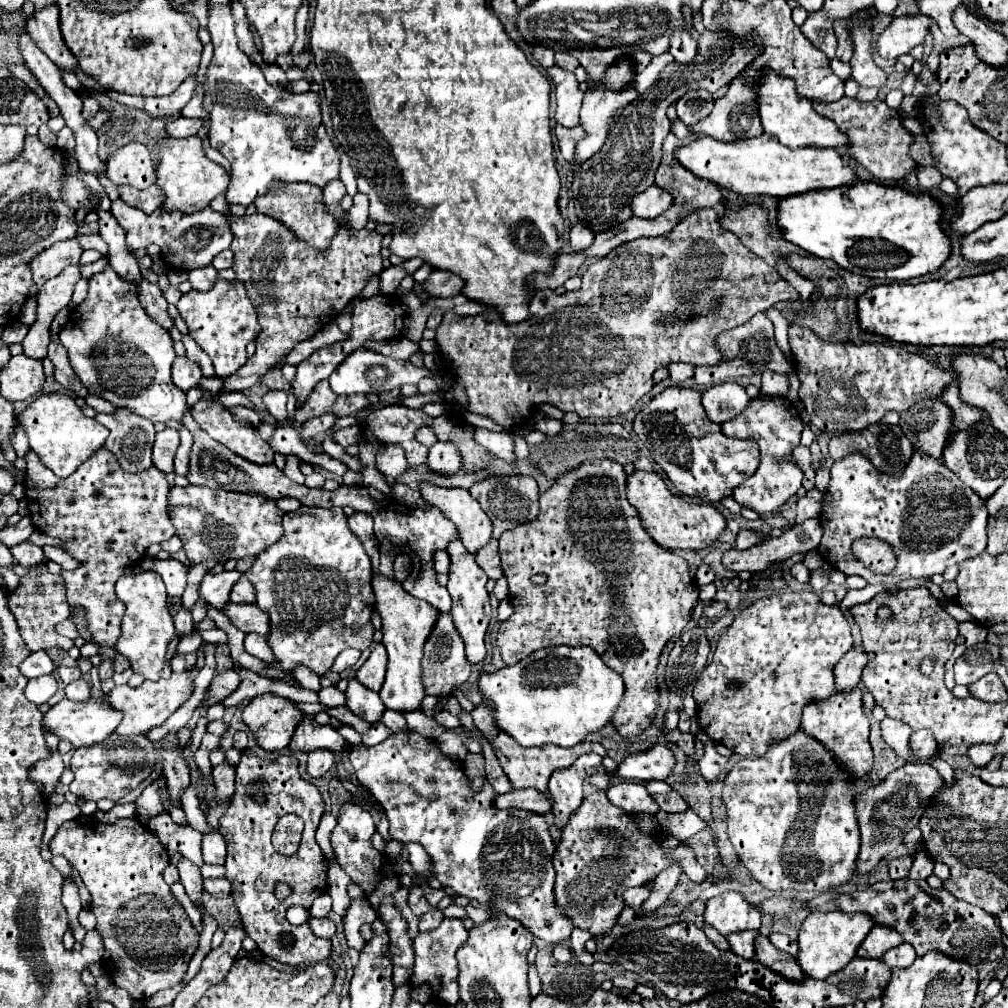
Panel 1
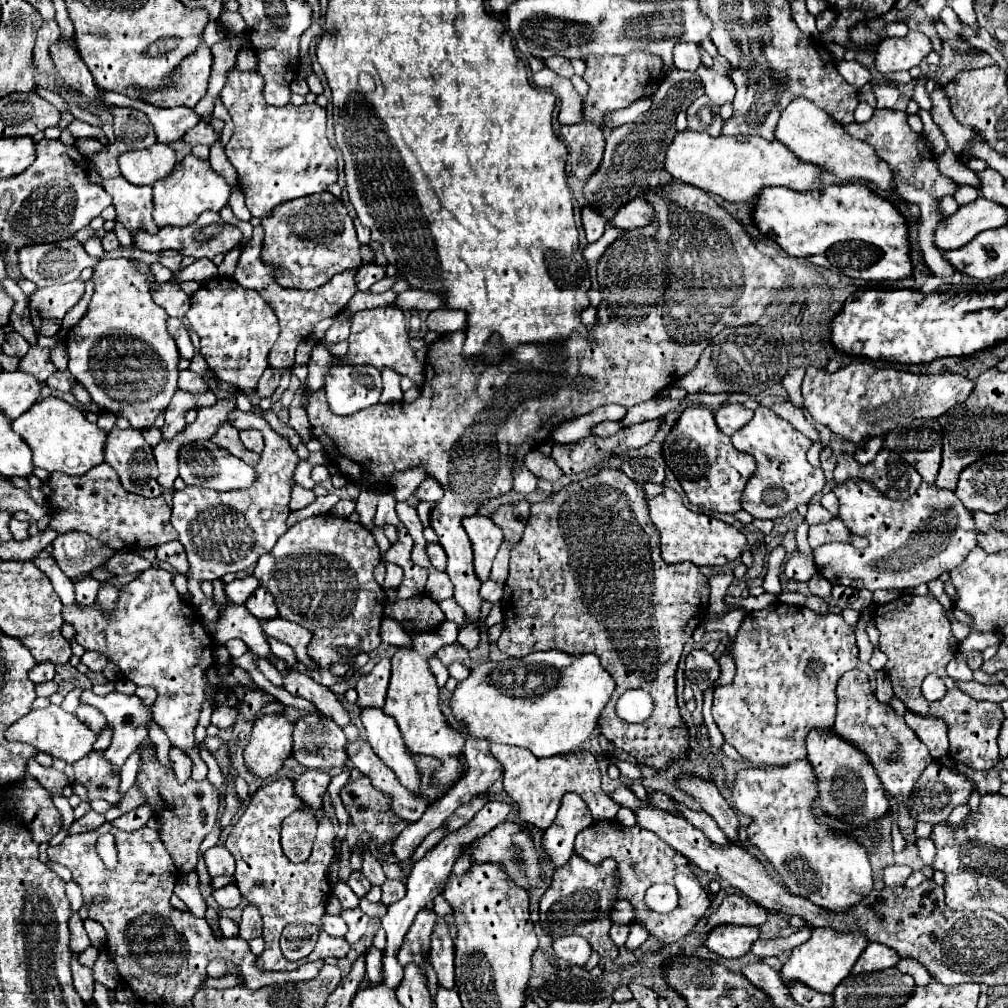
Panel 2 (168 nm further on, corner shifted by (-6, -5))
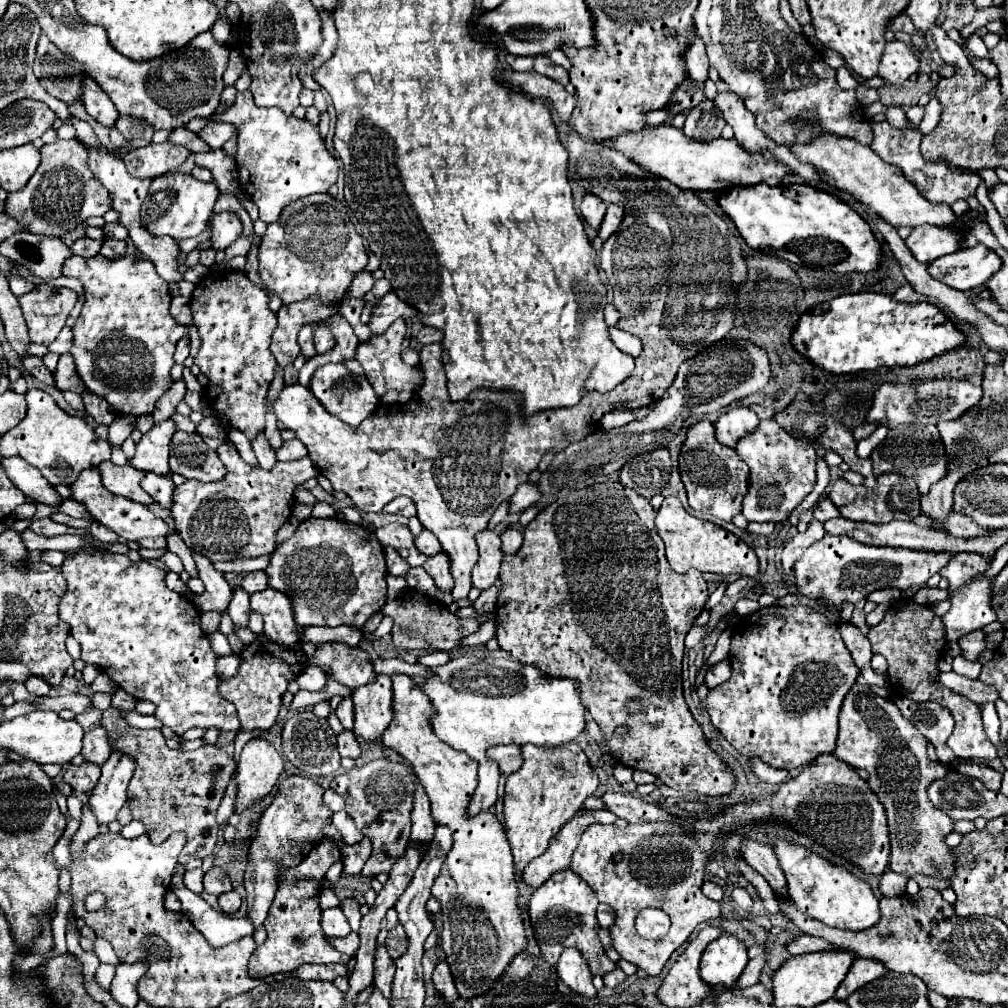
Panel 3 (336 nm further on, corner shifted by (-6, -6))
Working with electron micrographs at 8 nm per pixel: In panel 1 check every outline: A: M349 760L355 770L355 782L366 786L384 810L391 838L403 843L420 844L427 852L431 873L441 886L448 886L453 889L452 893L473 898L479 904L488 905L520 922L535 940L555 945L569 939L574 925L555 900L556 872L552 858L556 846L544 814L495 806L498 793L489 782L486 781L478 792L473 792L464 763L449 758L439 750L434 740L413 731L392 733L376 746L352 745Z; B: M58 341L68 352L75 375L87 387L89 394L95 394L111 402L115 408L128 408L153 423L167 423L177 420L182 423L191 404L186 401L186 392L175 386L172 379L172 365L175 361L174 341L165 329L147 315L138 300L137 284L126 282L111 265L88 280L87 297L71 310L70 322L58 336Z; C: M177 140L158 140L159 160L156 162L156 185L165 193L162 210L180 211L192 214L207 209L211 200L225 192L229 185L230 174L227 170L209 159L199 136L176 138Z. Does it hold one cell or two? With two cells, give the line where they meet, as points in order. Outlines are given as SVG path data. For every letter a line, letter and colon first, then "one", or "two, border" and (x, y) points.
A: one
B: one
C: one

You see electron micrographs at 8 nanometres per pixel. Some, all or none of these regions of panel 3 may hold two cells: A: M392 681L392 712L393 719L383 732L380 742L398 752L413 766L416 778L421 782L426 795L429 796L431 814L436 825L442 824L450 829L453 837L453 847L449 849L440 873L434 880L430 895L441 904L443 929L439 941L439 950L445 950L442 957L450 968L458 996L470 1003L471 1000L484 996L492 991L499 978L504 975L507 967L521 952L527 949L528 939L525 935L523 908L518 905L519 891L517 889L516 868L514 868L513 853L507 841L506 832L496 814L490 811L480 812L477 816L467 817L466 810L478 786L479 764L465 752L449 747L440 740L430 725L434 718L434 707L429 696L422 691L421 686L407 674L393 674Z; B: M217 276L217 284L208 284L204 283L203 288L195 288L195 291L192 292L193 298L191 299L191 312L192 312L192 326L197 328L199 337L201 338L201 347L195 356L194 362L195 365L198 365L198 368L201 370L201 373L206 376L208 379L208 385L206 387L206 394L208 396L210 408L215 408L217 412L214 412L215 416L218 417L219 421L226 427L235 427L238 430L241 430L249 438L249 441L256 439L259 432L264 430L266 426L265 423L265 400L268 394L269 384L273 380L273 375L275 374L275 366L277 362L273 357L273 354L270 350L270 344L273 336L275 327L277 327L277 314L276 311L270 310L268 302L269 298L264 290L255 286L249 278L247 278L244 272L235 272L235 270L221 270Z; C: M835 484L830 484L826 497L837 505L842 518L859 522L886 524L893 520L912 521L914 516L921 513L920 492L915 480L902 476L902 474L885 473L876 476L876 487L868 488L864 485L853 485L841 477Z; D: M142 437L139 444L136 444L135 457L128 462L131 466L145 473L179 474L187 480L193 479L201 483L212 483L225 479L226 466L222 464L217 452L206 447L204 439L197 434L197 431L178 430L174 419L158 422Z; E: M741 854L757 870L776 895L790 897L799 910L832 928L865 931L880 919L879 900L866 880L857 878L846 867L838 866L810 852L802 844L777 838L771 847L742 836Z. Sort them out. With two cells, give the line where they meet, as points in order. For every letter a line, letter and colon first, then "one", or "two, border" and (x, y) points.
A: one
B: one
C: one
D: two, border (178, 430), (172, 435), (169, 442), (168, 466), (170, 472)
E: two, border (772, 847), (774, 856), (785, 878), (788, 896)

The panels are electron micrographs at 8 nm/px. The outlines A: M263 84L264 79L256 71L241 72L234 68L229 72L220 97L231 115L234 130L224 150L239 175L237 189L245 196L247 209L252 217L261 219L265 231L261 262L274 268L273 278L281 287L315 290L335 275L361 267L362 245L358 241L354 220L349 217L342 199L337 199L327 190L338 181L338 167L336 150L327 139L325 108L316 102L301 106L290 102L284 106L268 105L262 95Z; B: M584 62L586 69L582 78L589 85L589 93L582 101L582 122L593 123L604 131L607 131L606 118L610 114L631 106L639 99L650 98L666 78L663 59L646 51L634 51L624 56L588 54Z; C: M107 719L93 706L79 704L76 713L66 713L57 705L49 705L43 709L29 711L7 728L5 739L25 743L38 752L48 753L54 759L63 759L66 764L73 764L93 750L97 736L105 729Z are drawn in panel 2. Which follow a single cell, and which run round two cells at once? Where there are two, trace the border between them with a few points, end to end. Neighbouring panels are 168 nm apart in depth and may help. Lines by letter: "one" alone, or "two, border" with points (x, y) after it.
A: two, border (327, 191), (324, 190), (291, 198), (288, 201), (282, 202), (268, 217), (261, 220)
B: one
C: two, border (74, 714), (85, 725), (96, 736)

